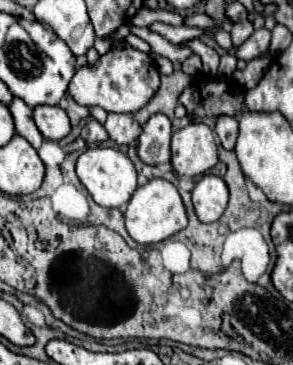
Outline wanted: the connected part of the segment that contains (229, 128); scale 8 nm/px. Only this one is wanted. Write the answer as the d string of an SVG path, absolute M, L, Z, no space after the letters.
M219 116L217 126L215 126L215 134L219 136L225 150L233 150L235 142L237 142L237 136L239 136L237 120L233 116Z

